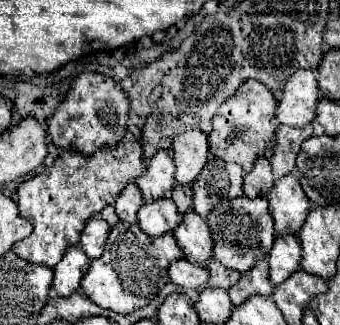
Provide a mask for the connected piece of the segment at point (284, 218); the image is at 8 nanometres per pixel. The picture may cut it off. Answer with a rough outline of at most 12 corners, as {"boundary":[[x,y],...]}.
{"boundary":[[293,174],[267,192],[275,232],[297,234],[311,208]]}

